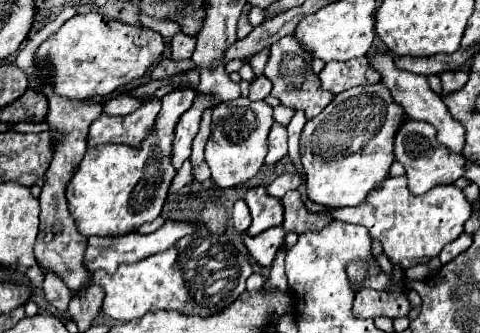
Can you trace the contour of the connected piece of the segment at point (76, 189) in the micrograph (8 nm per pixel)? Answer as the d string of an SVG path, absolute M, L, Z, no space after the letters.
M175 89L161 99L161 113L155 131L143 141L139 149L107 143L89 147L79 163L73 179L67 183L69 211L77 221L79 233L91 235L125 235L139 225L159 217L169 185L175 177L171 165L171 143L179 117L193 105L195 89Z

